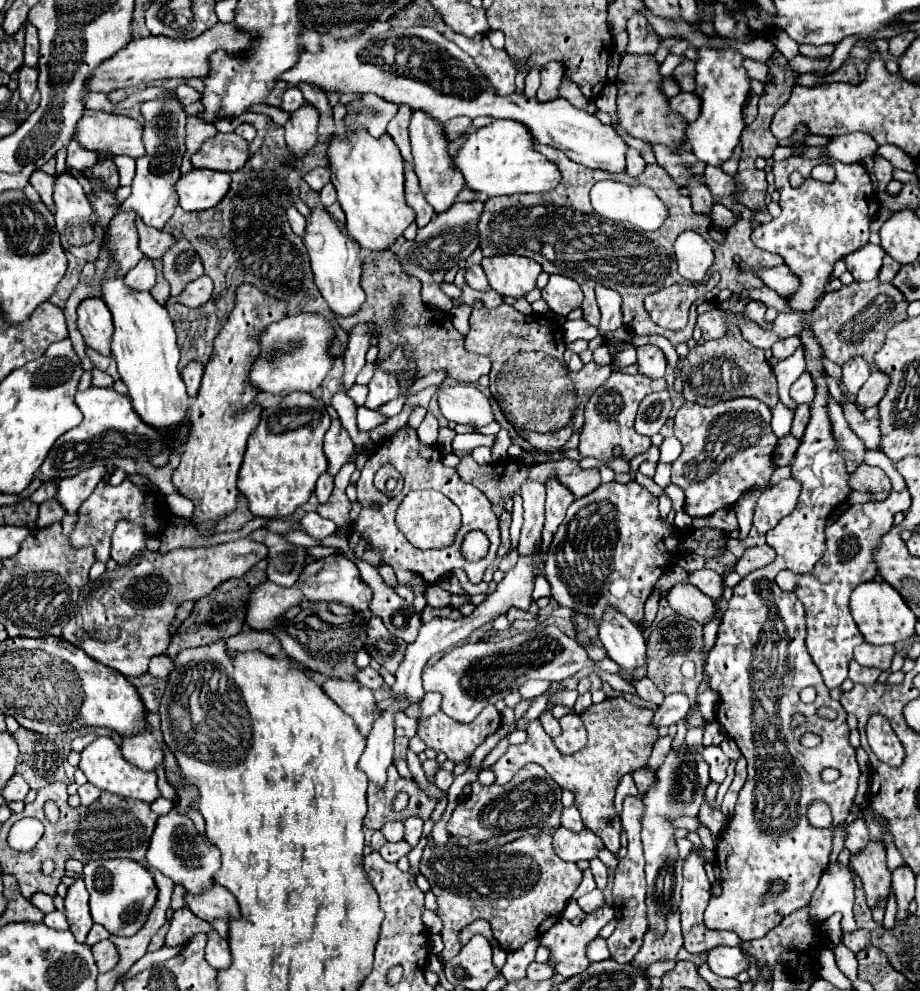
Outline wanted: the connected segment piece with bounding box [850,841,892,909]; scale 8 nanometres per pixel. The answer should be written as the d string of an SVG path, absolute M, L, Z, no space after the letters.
M870 841L860 855L852 855L850 863L856 869L856 875L862 879L866 891L866 903L870 909L874 909L880 899L890 897L892 871L886 865L886 853L880 843Z

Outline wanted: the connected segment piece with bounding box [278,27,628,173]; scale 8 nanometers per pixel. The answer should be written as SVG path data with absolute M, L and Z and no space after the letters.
M392 27L384 37L364 33L348 39L334 39L324 35L320 51L302 51L298 63L282 73L278 81L286 81L294 87L308 83L324 93L376 93L390 103L408 105L412 111L424 111L440 123L460 115L470 119L480 115L512 119L528 127L536 143L564 151L570 161L608 173L622 173L626 169L624 153L628 145L612 125L602 125L594 115L576 109L562 97L540 103L536 97L526 97L524 93L498 95L472 57L458 45L446 41L434 27Z

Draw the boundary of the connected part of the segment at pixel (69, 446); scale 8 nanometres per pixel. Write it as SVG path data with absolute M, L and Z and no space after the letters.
M90 387L86 391L78 391L76 393L76 405L82 411L84 419L76 429L70 429L68 433L64 433L64 437L60 437L60 441L56 441L56 445L52 447L52 453L48 453L48 457L44 459L44 465L40 467L40 479L42 481L60 481L64 477L70 475L70 467L72 469L88 469L92 465L116 465L126 473L140 473L146 475L152 485L154 491L162 497L164 505L168 507L168 511L176 517L182 519L190 519L194 513L194 505L188 499L182 499L180 495L176 495L174 487L172 487L172 471L178 467L180 461L180 451L186 435L188 435L188 425L182 425L180 433L178 433L178 441L174 441L174 455L172 461L166 467L152 467L148 463L148 459L152 455L156 455L164 443L166 437L162 437L162 433L158 433L156 429L152 429L150 425L146 425L132 409L132 403L128 397L116 393L112 387L100 389L100 387Z

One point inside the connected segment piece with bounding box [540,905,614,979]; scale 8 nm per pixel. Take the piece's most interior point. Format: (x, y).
(568, 943)

